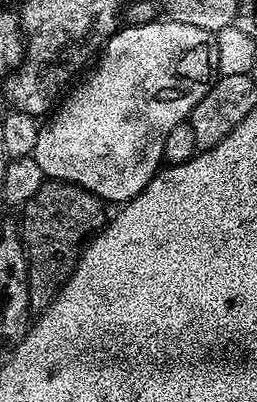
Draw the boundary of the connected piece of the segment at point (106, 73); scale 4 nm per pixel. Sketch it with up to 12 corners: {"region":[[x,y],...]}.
{"region":[[120,27],[41,126],[46,179],[124,204],[218,73],[216,35]]}

